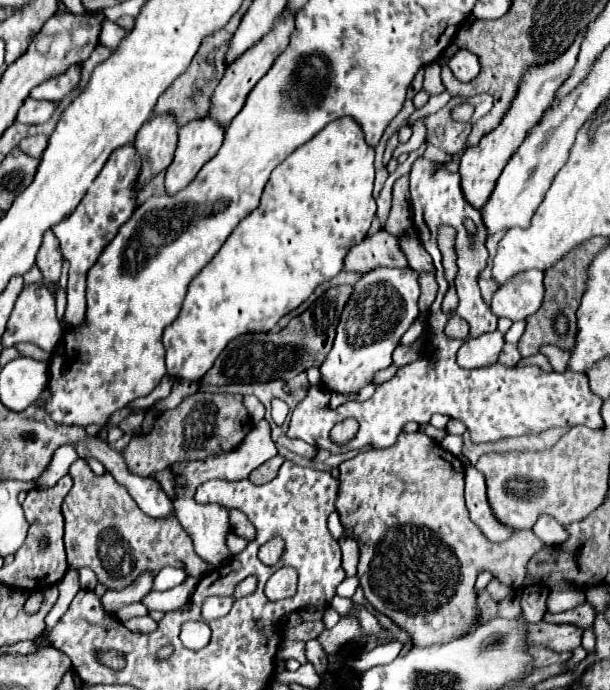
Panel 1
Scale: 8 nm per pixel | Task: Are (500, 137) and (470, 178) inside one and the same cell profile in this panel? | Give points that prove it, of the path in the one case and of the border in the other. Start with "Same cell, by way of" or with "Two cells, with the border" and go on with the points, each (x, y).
Same cell, by way of (487, 156)

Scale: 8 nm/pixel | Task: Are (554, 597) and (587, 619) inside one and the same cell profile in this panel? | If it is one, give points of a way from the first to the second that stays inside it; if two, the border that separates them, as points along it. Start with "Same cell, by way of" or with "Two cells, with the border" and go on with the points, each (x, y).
Two cells, with the border (547, 611), (552, 612), (553, 614), (563, 613), (567, 610), (572, 610), (573, 608), (576, 608), (577, 606), (584, 604), (586, 601)

